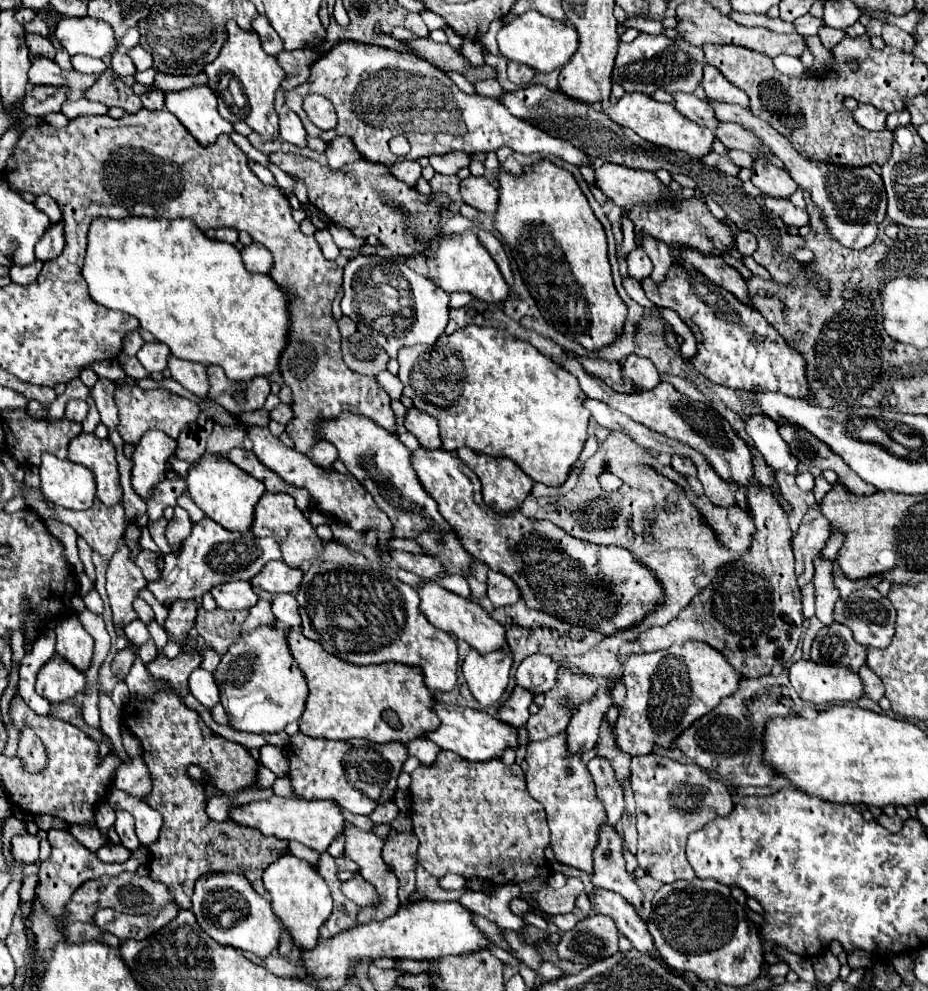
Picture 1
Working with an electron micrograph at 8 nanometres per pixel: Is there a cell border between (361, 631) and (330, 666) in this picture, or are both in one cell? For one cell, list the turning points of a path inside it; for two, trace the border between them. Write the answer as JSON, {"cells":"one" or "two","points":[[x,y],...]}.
{"cells":"two","points":[[300,631],[304,634],[304,637],[319,643],[326,653],[356,665],[373,665],[395,661],[401,664],[421,667],[424,681]]}

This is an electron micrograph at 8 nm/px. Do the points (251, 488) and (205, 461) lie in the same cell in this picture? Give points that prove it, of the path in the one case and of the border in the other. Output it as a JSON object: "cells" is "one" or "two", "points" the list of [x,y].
{"cells":"one","points":[[224,486]]}

